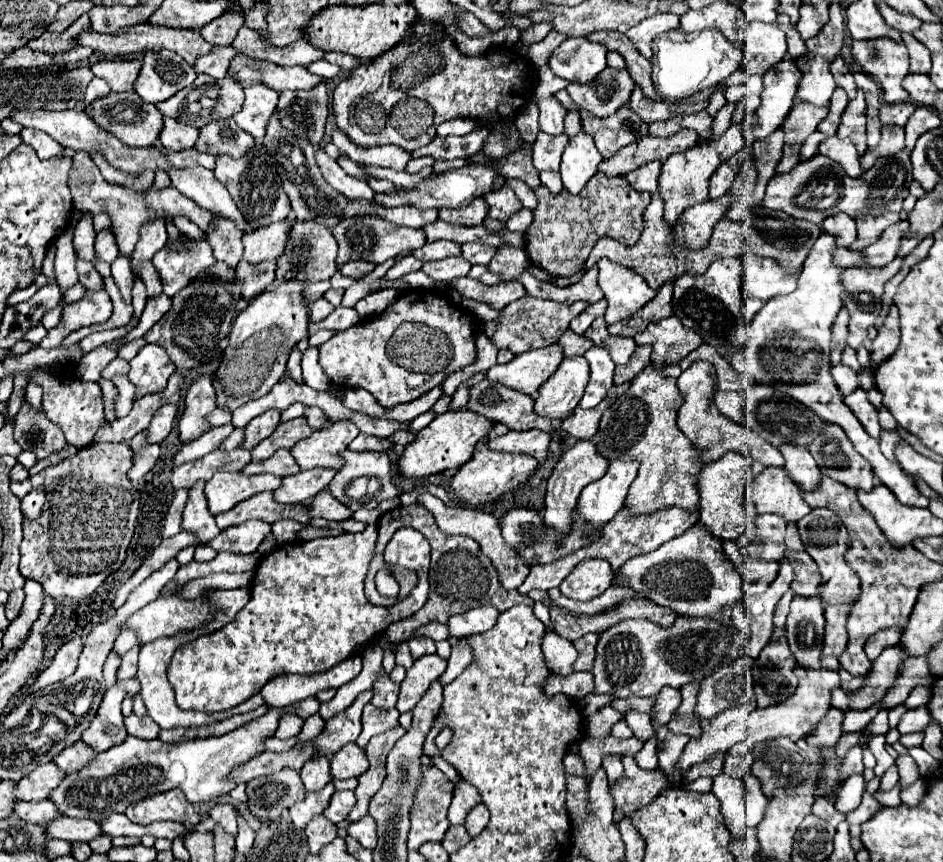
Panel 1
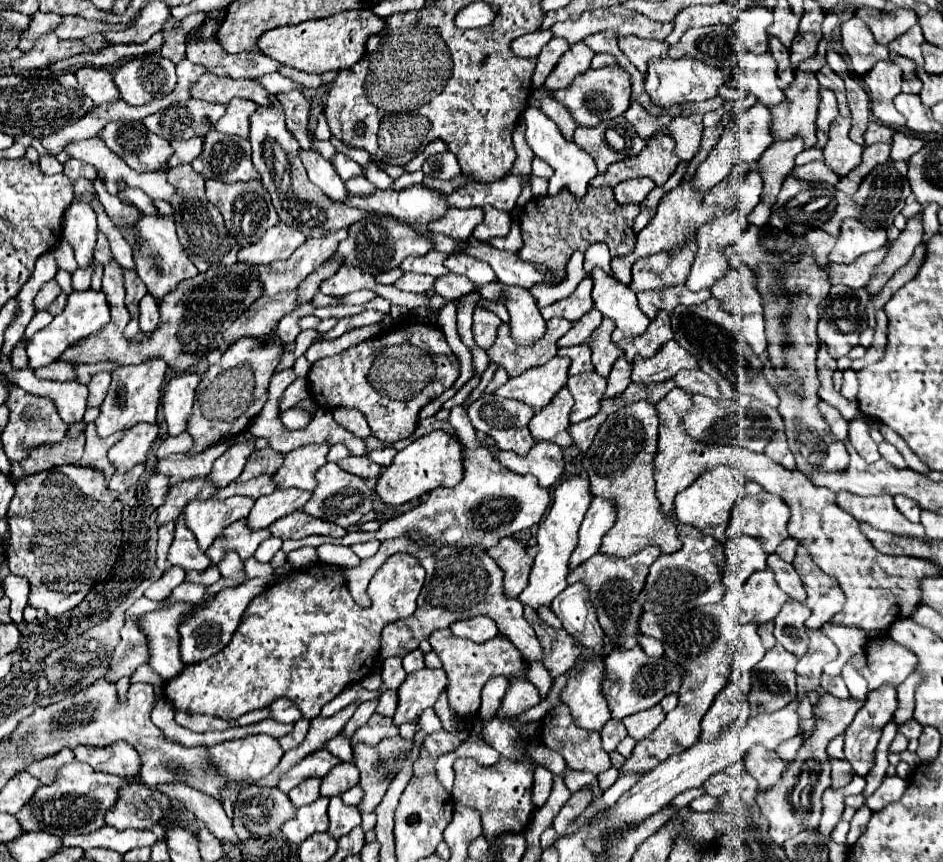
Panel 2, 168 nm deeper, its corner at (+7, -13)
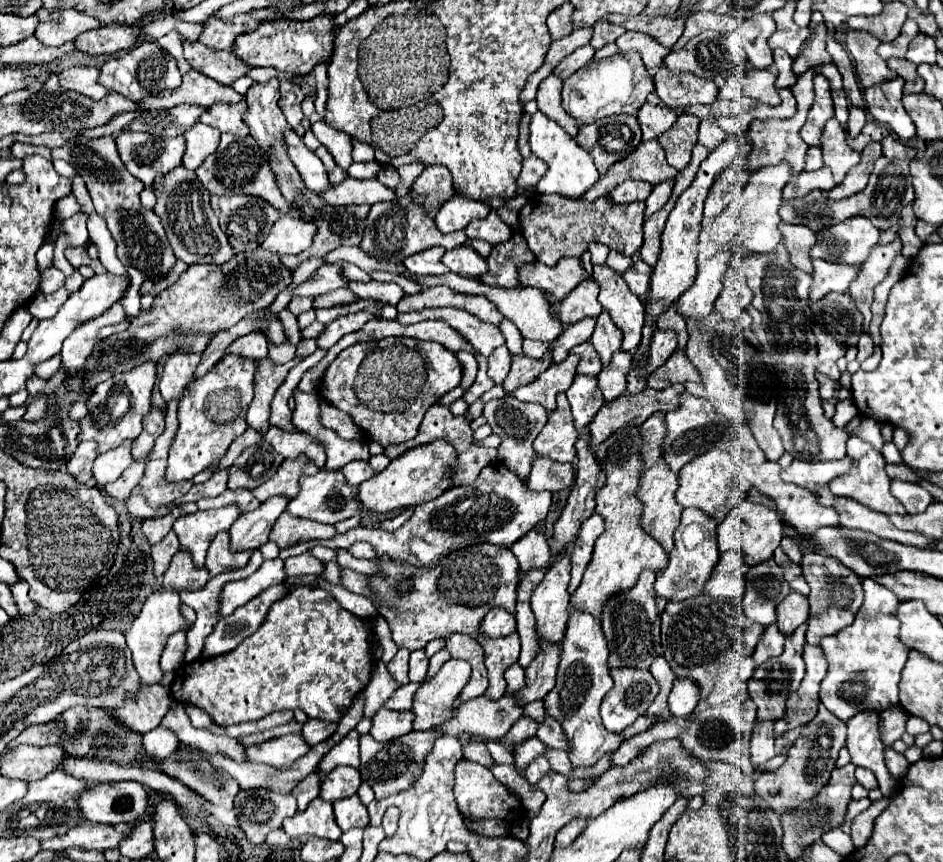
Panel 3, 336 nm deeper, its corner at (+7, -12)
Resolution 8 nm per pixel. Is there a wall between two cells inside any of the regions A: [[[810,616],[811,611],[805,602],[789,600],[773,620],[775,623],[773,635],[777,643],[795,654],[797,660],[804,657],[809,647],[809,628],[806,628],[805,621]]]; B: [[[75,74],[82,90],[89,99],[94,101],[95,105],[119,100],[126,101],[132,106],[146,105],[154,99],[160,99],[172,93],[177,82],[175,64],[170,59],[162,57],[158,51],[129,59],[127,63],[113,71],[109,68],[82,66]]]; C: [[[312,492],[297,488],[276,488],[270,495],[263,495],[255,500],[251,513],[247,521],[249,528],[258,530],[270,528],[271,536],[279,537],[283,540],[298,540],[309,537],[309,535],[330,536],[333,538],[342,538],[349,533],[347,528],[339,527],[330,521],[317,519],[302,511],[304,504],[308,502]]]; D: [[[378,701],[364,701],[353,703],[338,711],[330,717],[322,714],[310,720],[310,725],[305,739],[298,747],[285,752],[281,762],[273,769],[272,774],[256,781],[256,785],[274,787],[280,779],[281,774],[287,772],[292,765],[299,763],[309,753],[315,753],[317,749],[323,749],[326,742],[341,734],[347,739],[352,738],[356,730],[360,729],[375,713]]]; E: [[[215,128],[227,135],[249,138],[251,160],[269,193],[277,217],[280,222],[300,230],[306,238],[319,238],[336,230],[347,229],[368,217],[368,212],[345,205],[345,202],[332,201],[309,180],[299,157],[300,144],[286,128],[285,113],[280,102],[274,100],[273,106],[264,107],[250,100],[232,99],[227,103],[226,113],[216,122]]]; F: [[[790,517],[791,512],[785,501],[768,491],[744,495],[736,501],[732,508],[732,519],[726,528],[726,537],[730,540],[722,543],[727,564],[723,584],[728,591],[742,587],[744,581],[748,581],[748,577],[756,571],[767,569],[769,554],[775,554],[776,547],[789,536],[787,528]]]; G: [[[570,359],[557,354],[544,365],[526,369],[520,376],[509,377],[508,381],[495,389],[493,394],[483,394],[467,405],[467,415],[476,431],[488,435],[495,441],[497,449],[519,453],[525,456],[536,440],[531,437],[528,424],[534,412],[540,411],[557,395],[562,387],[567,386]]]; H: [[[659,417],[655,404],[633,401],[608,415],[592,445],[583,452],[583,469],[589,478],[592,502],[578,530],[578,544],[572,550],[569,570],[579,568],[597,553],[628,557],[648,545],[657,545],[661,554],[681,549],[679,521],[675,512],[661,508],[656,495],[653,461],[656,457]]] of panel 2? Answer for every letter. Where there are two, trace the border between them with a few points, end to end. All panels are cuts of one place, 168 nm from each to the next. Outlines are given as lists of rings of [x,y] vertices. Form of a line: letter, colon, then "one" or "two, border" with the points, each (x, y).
A: one
B: two, border (112, 71), (112, 79), (115, 82), (121, 99)
C: two, border (300, 510), (296, 509), (281, 516), (268, 527)
D: two, border (359, 703), (350, 718), (340, 729), (341, 733)
E: two, border (259, 106), (249, 119), (249, 137)
F: two, border (730, 539), (743, 534), (755, 536), (769, 553)
G: two, border (493, 394), (521, 400), (535, 411)
H: two, border (593, 496), (607, 497), (616, 509), (615, 521), (603, 534), (599, 544), (599, 552)

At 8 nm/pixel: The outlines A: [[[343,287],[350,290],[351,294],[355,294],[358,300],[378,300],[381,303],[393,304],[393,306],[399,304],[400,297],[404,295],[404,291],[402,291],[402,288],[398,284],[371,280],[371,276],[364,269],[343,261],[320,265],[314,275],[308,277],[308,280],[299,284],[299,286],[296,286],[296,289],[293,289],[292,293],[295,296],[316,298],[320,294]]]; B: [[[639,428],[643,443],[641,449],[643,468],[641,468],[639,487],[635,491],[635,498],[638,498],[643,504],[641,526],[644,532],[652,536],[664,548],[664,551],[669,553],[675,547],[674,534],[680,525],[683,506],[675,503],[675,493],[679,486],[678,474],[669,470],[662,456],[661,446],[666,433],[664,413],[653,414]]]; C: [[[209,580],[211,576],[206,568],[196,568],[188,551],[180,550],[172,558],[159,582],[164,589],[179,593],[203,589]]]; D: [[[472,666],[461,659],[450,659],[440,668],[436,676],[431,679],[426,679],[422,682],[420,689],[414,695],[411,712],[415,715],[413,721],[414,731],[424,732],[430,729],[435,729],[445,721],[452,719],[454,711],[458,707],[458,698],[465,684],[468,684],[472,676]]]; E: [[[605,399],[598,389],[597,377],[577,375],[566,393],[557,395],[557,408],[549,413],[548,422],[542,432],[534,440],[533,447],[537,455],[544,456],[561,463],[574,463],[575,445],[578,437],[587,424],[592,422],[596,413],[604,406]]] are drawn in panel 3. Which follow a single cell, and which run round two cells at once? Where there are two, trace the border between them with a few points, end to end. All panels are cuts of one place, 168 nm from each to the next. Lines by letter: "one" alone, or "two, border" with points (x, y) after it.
A: two, border (370, 279), (368, 282), (346, 282), (342, 286)
B: one
C: one
D: one
E: two, border (565, 393), (572, 414), (573, 426), (579, 433)

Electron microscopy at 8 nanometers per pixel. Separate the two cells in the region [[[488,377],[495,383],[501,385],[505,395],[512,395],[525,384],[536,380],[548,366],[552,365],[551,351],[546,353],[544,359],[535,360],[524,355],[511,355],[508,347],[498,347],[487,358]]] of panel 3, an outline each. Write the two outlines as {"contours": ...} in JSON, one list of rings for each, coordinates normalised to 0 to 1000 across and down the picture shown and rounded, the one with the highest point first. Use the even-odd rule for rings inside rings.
{"contours":[[[[528,403],[522,411],[516,415],[517,427],[516,433],[517,437],[525,444],[525,447],[532,447],[534,440],[539,435],[539,430],[542,427],[543,412],[539,406],[539,403]]],[[[584,407],[579,410],[577,416],[574,418],[560,415],[554,410],[552,412],[543,412],[542,419],[541,430],[531,447],[536,458],[543,458],[545,452],[568,441],[586,421]]]]}

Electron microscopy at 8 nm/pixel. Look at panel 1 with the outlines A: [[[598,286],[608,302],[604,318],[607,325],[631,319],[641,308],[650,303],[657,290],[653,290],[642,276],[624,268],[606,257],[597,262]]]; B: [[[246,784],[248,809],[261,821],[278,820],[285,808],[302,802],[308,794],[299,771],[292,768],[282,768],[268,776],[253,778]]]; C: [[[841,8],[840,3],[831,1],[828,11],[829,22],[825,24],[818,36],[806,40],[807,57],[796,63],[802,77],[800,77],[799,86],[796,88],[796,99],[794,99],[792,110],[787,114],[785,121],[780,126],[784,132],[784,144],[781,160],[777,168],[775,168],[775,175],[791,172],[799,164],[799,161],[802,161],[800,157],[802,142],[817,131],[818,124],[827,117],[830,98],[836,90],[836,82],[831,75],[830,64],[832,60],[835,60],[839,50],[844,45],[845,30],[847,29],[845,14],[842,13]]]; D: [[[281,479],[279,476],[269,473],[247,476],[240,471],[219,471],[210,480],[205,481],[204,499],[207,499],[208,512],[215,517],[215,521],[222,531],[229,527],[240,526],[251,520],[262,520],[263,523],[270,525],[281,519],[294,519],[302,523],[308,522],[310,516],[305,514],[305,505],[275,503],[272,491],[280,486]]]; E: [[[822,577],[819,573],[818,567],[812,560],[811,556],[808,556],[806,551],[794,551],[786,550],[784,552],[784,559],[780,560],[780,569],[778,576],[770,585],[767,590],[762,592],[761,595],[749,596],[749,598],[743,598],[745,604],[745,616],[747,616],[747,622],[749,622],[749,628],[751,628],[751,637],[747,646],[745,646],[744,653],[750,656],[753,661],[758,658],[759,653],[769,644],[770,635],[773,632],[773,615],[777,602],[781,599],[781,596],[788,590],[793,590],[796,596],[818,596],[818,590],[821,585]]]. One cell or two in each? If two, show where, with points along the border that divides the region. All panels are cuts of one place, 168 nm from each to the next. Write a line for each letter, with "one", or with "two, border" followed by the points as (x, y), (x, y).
A: one
B: one
C: two, border (796, 99), (812, 103), (816, 106), (827, 107)
D: two, border (271, 491), (265, 490), (255, 493), (215, 517)
E: two, border (784, 559), (792, 568), (790, 589)

